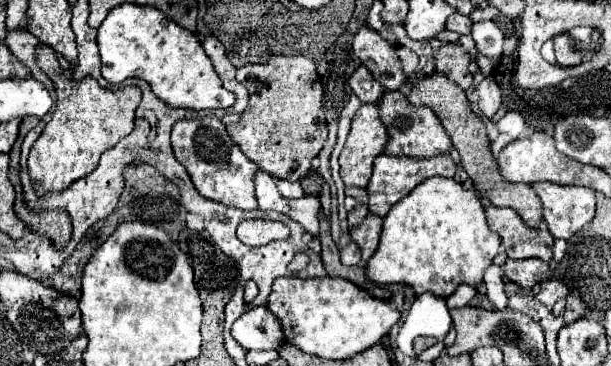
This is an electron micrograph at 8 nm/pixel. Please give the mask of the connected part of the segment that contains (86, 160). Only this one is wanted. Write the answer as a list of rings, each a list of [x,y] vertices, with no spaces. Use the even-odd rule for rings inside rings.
[[[38,45],[36,63],[54,81],[58,97],[52,119],[28,155],[30,177],[34,179],[38,195],[44,195],[50,191],[62,191],[76,179],[86,177],[96,169],[100,155],[132,131],[134,111],[142,95],[134,85],[124,87],[124,91],[108,91],[100,87],[92,77],[74,81],[70,71],[62,71],[56,53],[48,45]]]

